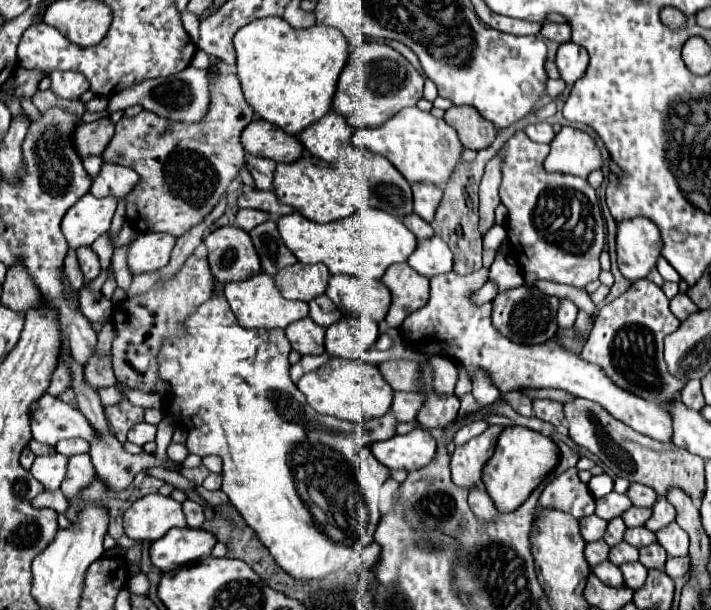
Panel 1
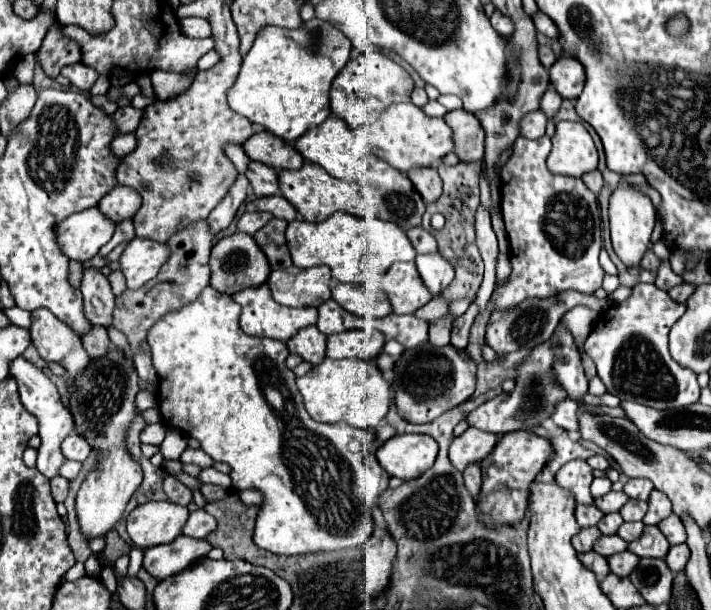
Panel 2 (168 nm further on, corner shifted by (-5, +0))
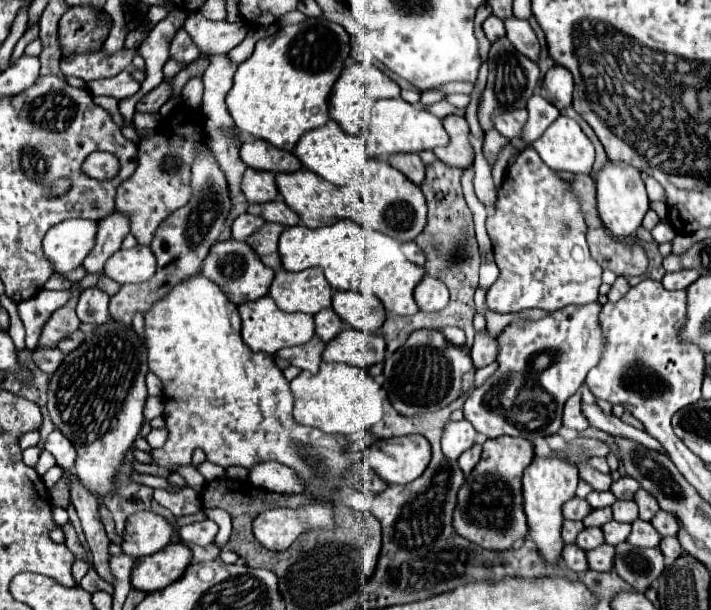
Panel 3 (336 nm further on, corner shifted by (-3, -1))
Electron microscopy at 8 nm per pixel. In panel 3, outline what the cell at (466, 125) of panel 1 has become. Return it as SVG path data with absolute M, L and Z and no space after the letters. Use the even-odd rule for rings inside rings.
M446 116L444 128L450 136L446 148L434 150L438 160L454 168L468 168L474 162L474 148L470 144L470 126L464 116Z

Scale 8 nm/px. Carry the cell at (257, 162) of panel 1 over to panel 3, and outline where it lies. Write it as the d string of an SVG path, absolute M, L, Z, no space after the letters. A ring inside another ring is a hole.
M246 168L242 178L242 192L250 204L264 204L278 198L278 188L272 172Z

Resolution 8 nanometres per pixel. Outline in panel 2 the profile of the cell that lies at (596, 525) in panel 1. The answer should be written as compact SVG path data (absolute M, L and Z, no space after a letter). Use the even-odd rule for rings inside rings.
M576 505L574 515L576 515L576 521L580 527L592 527L604 517L604 513L596 505Z

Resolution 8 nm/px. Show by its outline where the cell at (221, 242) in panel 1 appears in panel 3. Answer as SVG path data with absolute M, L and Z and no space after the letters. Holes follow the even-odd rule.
M234 238L216 242L210 248L210 252L202 264L202 274L208 280L212 280L214 284L218 284L220 290L226 294L226 298L234 304L242 304L242 302L250 302L254 298L266 296L268 286L272 284L272 278L274 278L274 270L264 266L260 262L260 258L256 256L256 252L246 242L238 242Z

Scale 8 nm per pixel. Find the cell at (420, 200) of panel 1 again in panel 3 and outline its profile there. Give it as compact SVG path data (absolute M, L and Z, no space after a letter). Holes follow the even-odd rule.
M396 154L396 158L388 158L388 162L416 186L422 186L426 178L426 164L420 160L418 154Z

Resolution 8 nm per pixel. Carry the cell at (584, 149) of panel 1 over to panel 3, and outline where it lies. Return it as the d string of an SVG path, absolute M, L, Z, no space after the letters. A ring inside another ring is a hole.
M558 116L558 120L552 122L536 142L532 142L532 148L536 148L540 158L556 172L592 172L594 146L578 122L568 116Z

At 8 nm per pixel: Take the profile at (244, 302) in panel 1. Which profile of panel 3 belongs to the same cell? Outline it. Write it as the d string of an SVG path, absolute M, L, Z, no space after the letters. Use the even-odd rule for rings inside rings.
M270 296L258 298L254 302L240 304L238 312L240 312L240 318L242 318L242 338L256 352L276 354L280 348L306 344L314 336L314 318L310 314L284 312L276 306L276 302Z

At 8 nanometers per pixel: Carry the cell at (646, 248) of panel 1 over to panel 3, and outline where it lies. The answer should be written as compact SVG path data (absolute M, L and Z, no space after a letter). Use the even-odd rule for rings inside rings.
M606 162L606 166L596 176L596 196L598 196L598 214L604 226L618 238L634 236L636 230L642 226L642 218L648 212L648 194L640 178L640 172L632 166Z

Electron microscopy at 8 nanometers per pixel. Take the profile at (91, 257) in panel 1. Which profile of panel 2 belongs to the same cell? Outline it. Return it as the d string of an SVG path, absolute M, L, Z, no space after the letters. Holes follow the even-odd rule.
M88 269L88 271L84 271L80 291L84 297L86 319L92 325L102 325L102 327L112 325L114 293L110 289L108 279L98 269Z

